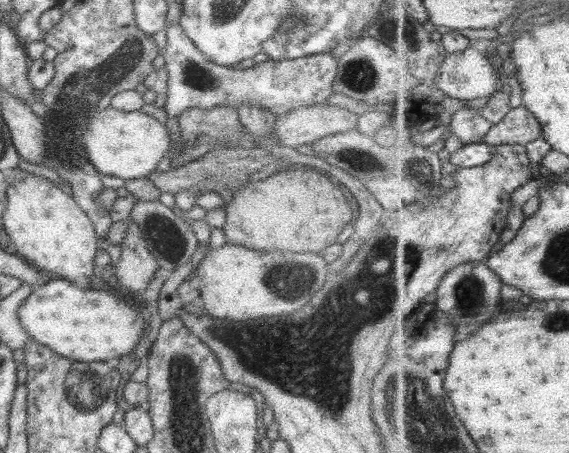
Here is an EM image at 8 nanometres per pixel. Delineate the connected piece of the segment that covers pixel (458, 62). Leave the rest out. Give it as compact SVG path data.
M471 46L463 52L448 54L436 74L436 85L447 96L459 100L475 100L475 98L490 98L497 92L497 71L495 65L489 62L485 52L475 50Z

